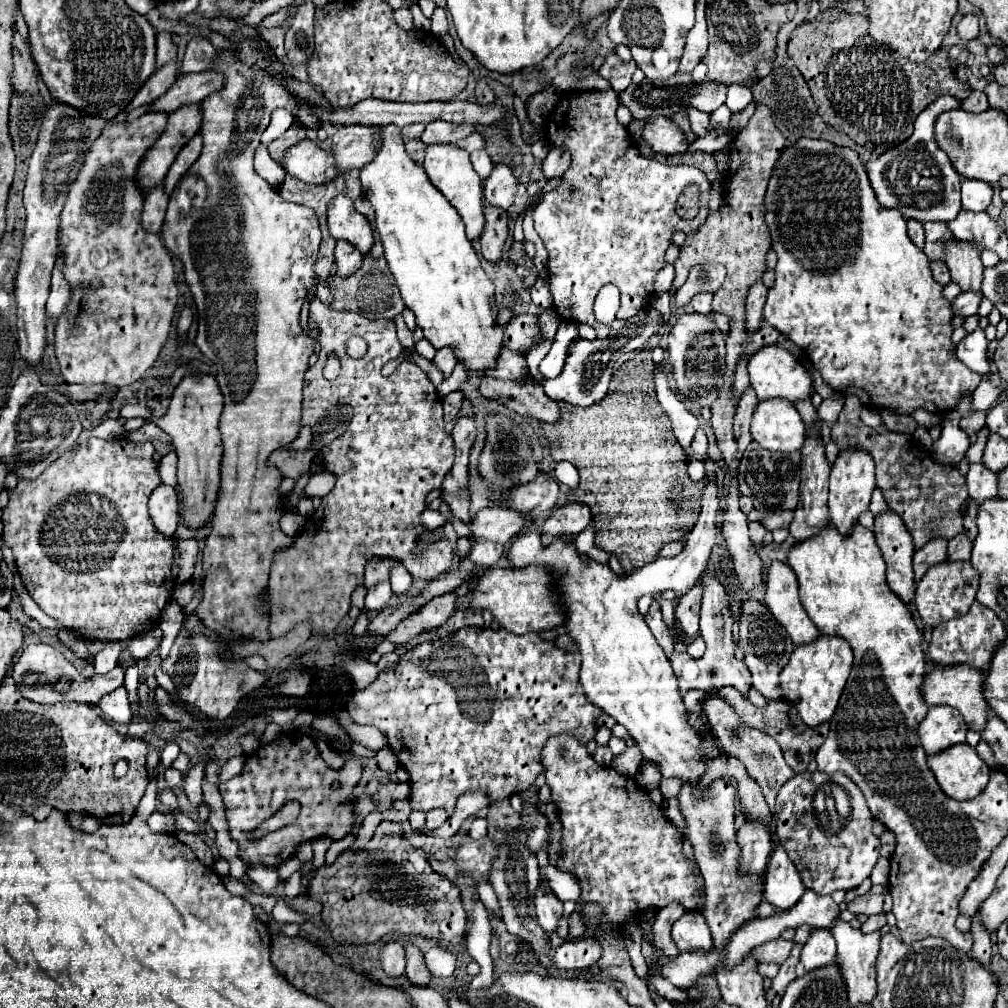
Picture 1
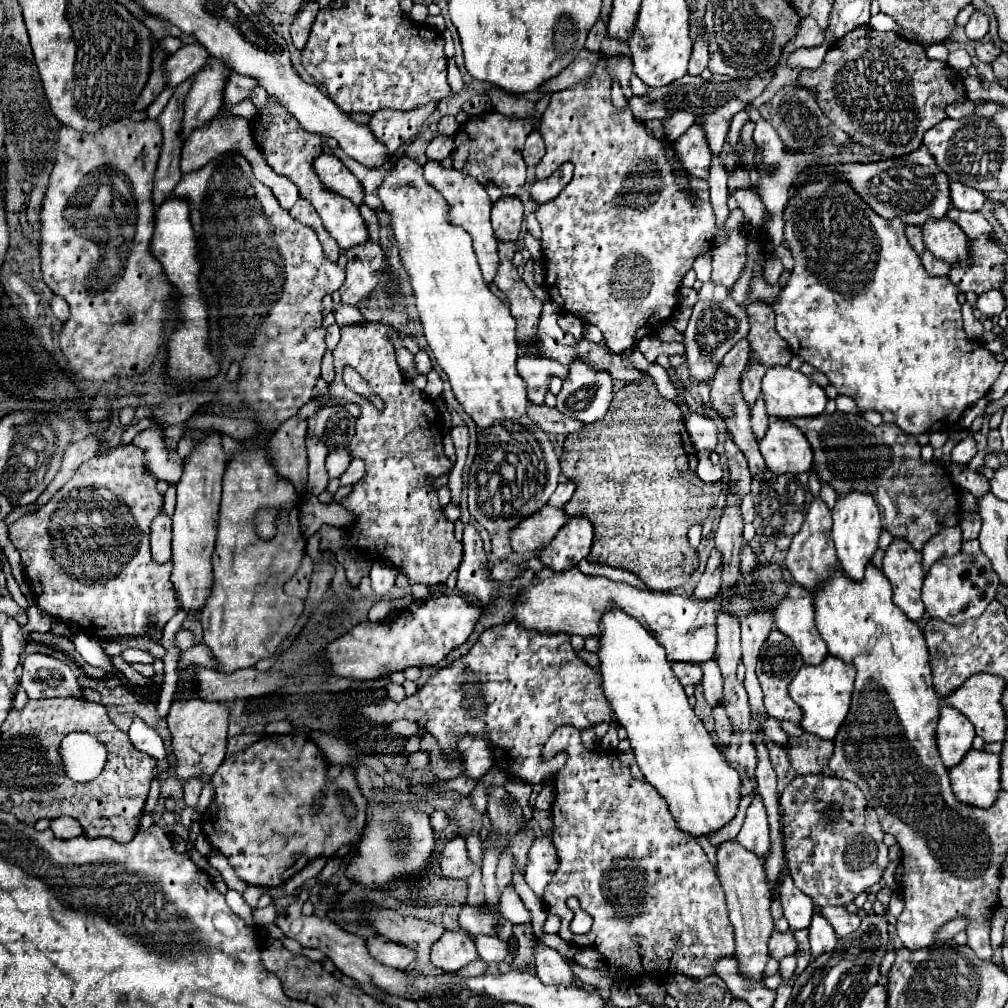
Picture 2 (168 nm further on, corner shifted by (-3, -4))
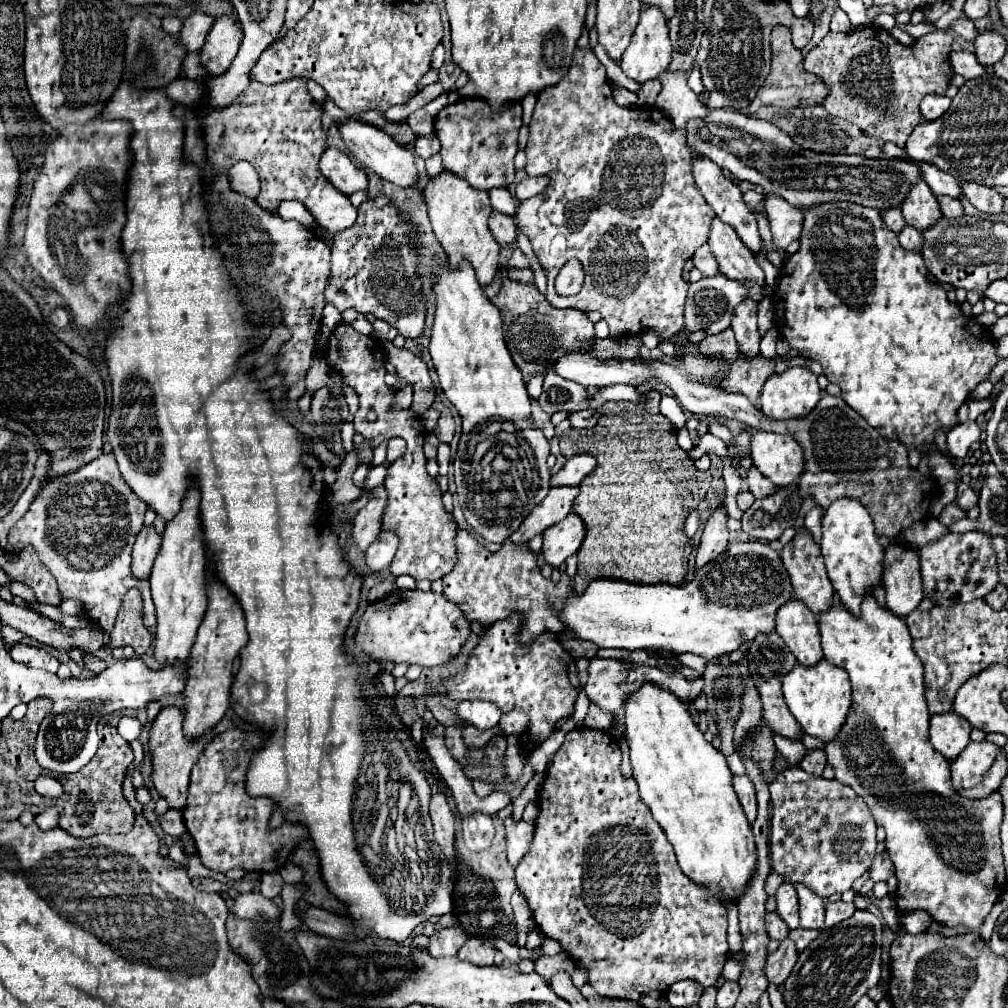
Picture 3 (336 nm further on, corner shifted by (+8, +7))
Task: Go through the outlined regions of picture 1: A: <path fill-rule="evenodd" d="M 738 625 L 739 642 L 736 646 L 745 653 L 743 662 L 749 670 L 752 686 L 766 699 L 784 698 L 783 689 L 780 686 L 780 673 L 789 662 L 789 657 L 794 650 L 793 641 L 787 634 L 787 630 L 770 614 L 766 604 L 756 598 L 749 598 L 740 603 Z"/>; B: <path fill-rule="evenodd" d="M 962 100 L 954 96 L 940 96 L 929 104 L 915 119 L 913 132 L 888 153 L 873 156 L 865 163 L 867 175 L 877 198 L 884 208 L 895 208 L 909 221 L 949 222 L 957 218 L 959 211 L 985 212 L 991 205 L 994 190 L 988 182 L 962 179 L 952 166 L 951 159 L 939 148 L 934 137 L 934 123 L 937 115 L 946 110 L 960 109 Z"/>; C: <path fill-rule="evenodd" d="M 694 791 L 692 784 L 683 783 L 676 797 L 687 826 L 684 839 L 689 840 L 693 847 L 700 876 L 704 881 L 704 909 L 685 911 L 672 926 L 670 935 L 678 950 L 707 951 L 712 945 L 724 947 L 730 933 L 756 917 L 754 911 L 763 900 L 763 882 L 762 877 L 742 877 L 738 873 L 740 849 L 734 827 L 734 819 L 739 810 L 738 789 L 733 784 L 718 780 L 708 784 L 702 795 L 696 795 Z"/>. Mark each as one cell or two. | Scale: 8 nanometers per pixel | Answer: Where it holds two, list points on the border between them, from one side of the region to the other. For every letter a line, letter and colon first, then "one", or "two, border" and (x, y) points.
A: one
B: two, border (962, 179), (960, 186), (962, 208)
C: two, border (702, 911), (701, 913), (714, 944)

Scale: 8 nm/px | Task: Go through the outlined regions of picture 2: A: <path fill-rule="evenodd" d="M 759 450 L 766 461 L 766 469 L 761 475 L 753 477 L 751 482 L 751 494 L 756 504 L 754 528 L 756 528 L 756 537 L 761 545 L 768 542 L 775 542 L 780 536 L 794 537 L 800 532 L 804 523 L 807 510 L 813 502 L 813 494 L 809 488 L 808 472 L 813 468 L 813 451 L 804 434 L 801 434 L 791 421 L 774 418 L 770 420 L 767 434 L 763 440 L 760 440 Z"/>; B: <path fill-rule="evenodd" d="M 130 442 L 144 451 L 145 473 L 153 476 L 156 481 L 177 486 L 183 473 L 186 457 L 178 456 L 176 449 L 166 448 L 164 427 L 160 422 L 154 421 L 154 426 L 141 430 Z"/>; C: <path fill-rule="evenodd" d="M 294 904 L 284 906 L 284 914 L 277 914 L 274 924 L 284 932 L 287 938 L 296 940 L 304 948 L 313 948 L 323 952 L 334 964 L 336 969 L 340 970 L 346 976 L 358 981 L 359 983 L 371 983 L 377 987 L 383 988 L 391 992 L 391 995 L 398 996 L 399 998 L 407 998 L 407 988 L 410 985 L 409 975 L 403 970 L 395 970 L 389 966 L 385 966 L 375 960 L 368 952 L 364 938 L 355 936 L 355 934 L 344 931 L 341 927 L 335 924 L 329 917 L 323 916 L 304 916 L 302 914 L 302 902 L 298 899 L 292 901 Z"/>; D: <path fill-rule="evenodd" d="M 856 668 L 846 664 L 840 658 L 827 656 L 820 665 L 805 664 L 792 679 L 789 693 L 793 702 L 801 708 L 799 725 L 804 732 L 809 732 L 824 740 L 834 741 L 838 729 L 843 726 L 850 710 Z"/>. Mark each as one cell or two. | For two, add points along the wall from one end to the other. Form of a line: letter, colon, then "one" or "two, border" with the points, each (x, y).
A: two, border (766, 469), (776, 474), (794, 474), (803, 471), (807, 473)
B: one
C: one
D: one

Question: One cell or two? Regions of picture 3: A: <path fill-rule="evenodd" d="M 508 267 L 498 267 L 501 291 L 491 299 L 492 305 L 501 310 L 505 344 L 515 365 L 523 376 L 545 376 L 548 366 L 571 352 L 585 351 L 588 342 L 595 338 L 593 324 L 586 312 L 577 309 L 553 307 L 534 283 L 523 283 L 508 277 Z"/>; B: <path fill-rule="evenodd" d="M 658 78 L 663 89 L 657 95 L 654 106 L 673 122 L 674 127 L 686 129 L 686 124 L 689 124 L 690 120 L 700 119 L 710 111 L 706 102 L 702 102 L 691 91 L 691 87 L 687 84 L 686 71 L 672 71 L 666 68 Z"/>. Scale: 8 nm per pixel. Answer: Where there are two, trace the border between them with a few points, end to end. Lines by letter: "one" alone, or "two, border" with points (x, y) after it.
A: one
B: one

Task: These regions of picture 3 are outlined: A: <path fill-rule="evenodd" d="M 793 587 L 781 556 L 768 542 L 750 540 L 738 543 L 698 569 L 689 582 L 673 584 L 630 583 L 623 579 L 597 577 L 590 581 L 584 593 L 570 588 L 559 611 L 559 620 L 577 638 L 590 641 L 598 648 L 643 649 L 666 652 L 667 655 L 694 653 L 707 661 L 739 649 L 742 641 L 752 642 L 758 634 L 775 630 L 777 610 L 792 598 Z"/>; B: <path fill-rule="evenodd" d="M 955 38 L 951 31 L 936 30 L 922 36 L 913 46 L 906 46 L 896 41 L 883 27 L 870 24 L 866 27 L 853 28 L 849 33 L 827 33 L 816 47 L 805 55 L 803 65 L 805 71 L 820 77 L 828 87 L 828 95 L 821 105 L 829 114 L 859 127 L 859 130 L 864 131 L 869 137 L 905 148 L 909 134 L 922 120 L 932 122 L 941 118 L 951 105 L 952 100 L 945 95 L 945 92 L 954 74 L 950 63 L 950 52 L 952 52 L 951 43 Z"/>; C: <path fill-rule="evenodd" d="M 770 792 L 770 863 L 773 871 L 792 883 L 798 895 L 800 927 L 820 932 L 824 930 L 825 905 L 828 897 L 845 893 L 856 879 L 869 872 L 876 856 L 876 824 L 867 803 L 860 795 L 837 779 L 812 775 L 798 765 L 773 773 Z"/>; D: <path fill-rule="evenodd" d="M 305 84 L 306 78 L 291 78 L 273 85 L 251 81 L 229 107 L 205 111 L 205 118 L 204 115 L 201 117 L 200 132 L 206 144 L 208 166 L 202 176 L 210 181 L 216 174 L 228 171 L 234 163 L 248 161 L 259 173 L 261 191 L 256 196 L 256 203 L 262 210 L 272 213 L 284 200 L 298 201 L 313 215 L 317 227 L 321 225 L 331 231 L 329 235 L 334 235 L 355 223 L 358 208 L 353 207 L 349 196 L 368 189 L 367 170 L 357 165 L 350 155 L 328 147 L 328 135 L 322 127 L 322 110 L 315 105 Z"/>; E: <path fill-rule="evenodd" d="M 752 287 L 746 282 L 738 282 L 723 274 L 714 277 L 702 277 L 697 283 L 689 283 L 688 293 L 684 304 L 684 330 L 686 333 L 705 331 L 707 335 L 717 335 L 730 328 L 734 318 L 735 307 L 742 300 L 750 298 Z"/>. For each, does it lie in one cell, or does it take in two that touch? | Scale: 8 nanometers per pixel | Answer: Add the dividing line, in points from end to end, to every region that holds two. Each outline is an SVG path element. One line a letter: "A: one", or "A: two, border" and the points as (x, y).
A: one
B: two, border (944, 95), (928, 93), (919, 102), (922, 119)
C: two, border (794, 885), (796, 883), (804, 884), (824, 901)
D: two, border (327, 146), (318, 158), (318, 169), (342, 193), (348, 196)
E: one

